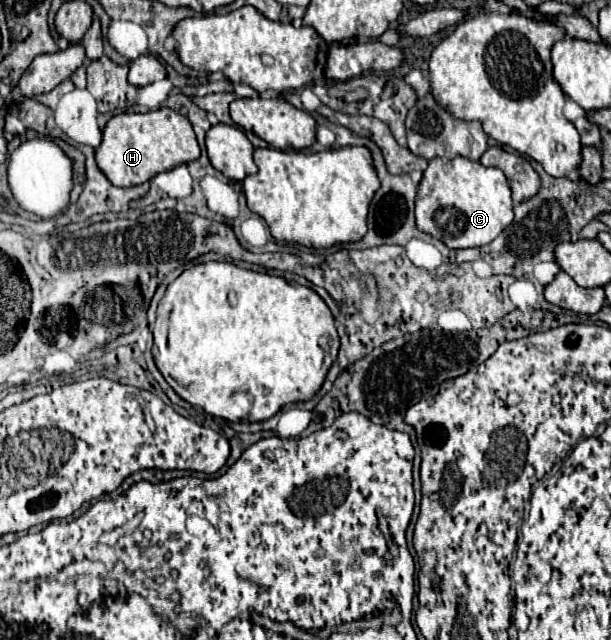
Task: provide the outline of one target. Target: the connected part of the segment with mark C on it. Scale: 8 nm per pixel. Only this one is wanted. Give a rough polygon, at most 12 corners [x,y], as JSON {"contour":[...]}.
{"contour":[[433,158],[417,228],[449,248],[495,240],[513,222],[499,168]]}

